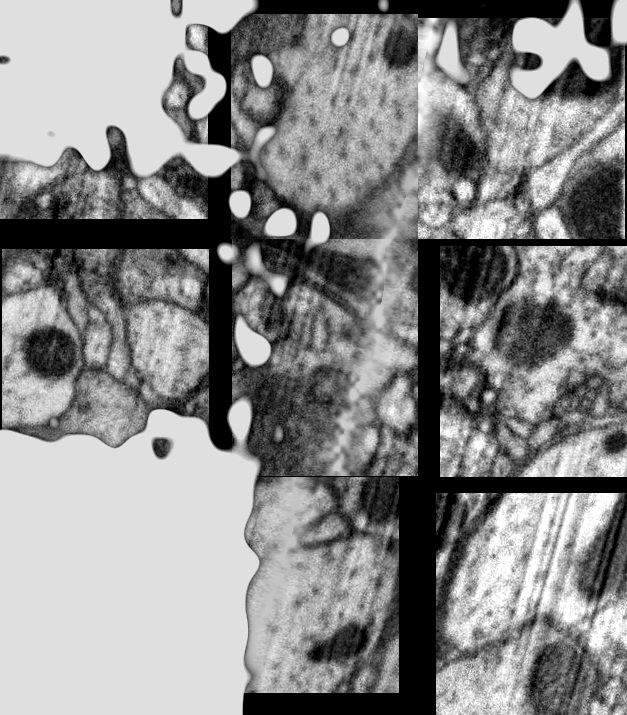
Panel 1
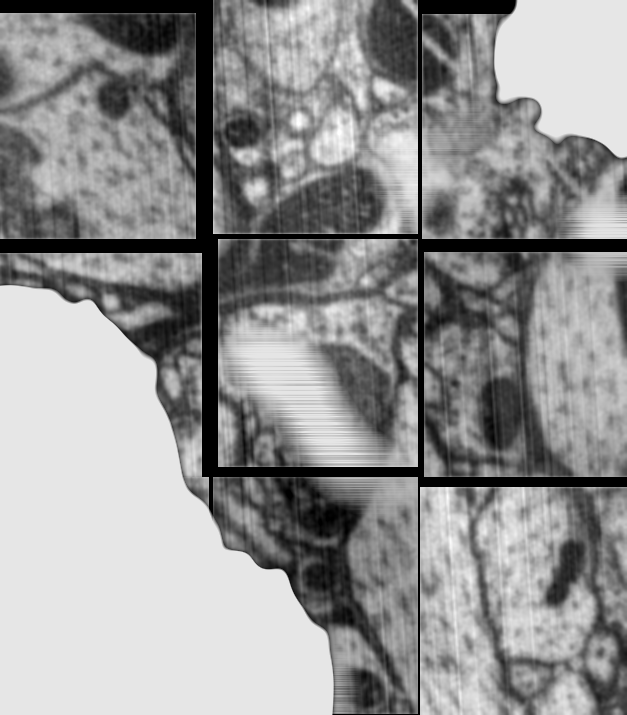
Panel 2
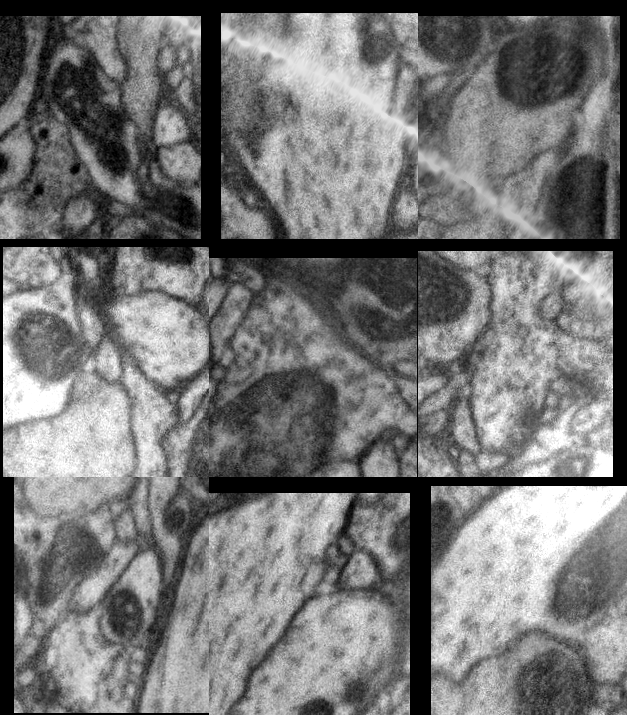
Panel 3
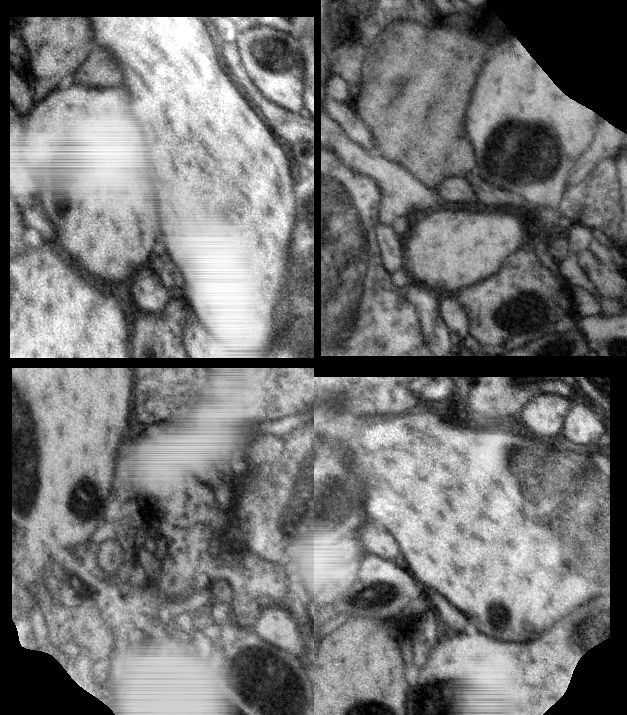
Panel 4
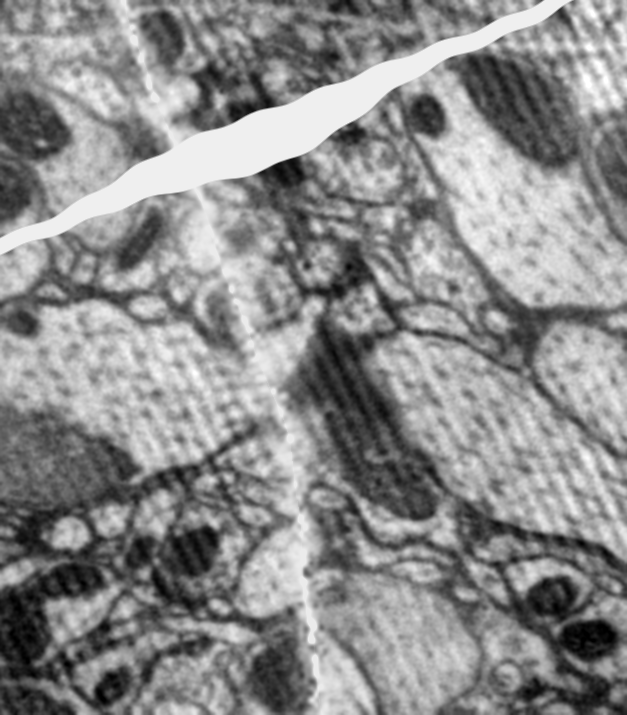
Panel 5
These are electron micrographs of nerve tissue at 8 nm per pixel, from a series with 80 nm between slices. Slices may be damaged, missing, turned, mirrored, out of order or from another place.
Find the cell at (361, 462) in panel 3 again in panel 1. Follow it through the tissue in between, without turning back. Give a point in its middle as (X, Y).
(397, 410)

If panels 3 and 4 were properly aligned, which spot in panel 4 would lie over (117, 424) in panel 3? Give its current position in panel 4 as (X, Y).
(412, 162)

